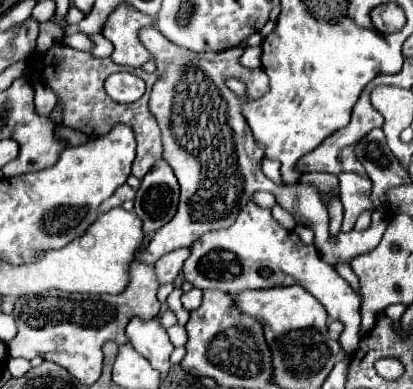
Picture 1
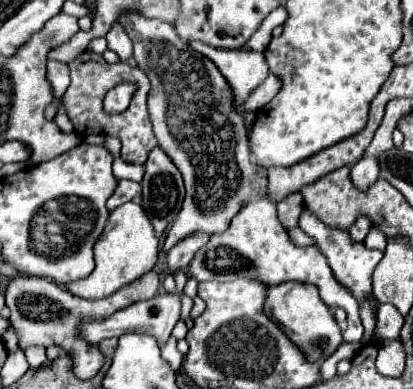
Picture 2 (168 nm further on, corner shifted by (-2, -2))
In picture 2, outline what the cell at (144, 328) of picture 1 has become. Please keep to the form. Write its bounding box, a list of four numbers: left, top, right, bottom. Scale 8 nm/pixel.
[80,293,180,347]

